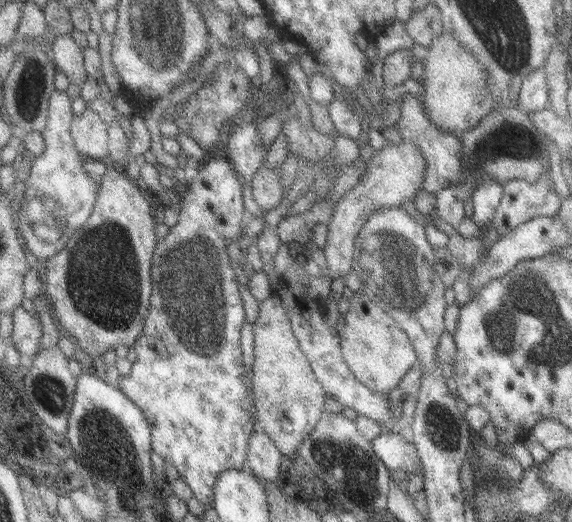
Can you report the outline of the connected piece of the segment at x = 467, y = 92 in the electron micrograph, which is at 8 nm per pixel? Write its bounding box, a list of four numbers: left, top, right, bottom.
[418,32,492,137]

